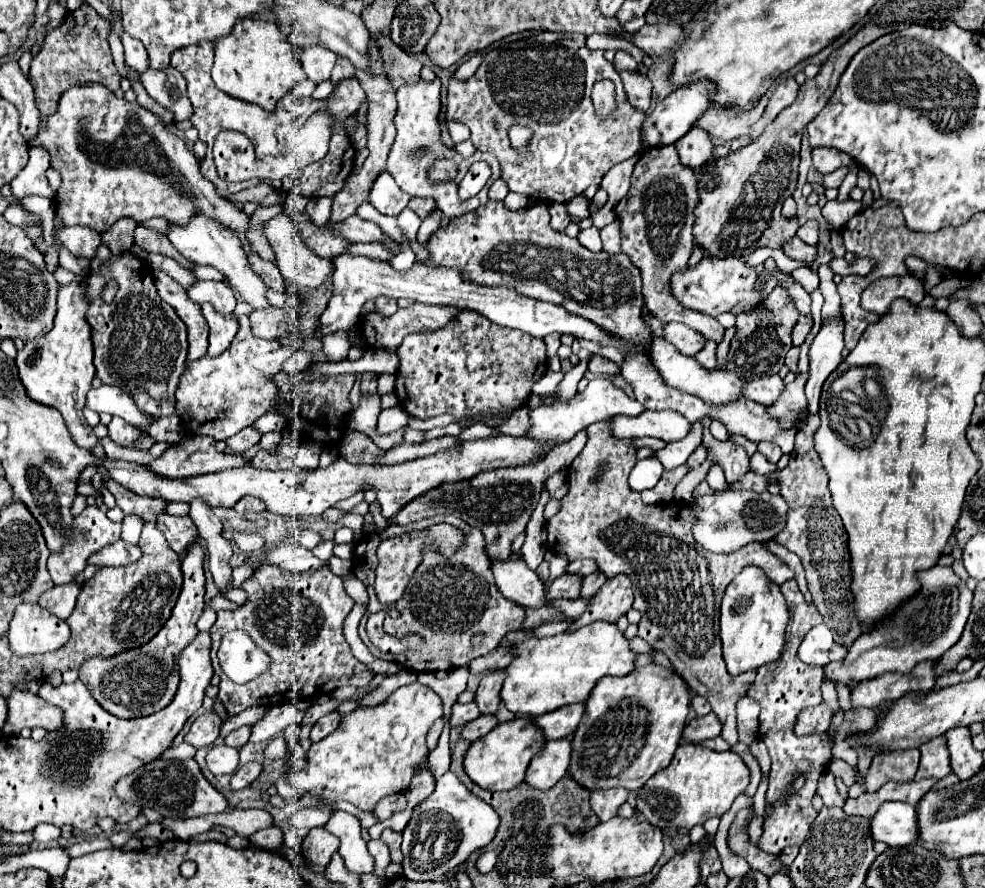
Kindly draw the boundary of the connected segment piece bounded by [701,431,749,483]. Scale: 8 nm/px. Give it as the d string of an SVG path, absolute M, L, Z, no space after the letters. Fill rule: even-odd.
M705 431L701 445L707 447L707 459L713 459L713 463L725 471L729 483L741 479L743 473L749 471L749 457L743 447L731 441L717 441L709 431Z

